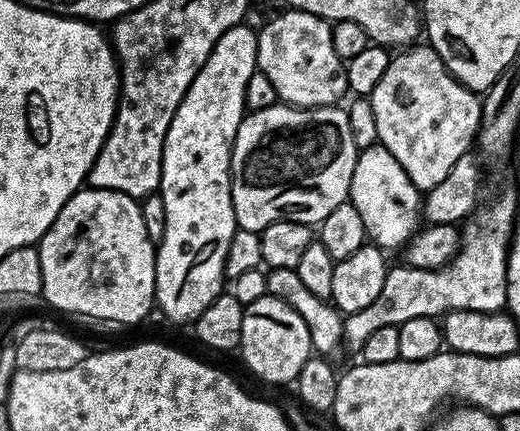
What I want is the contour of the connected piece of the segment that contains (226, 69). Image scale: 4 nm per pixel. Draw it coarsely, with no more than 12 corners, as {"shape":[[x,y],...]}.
{"shape":[[224,31],[164,139],[154,296],[192,323],[224,291],[230,160],[258,35]]}

